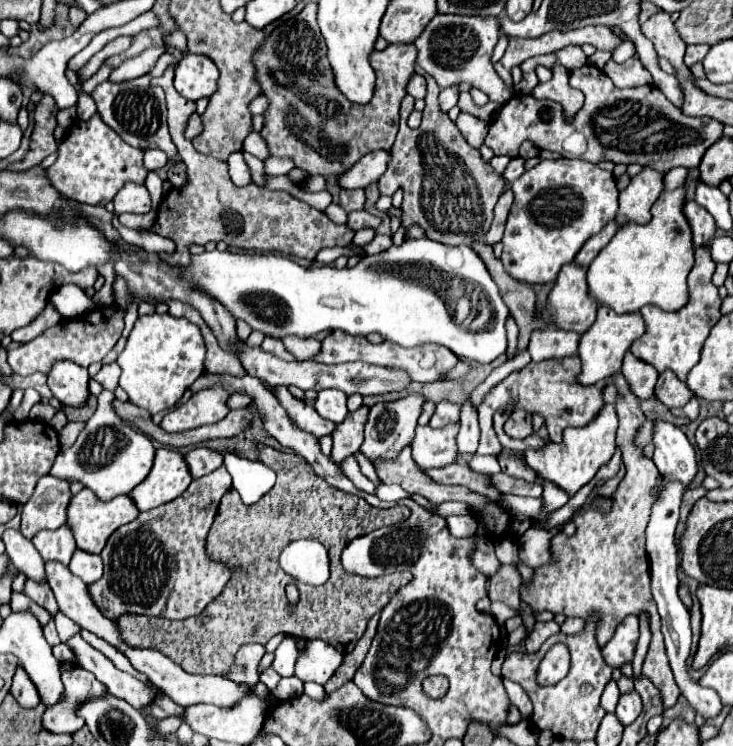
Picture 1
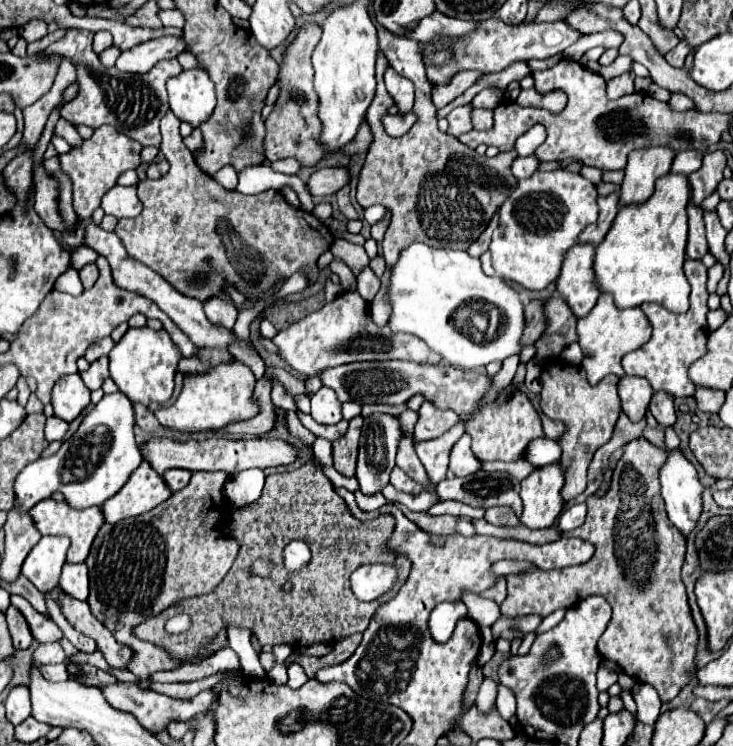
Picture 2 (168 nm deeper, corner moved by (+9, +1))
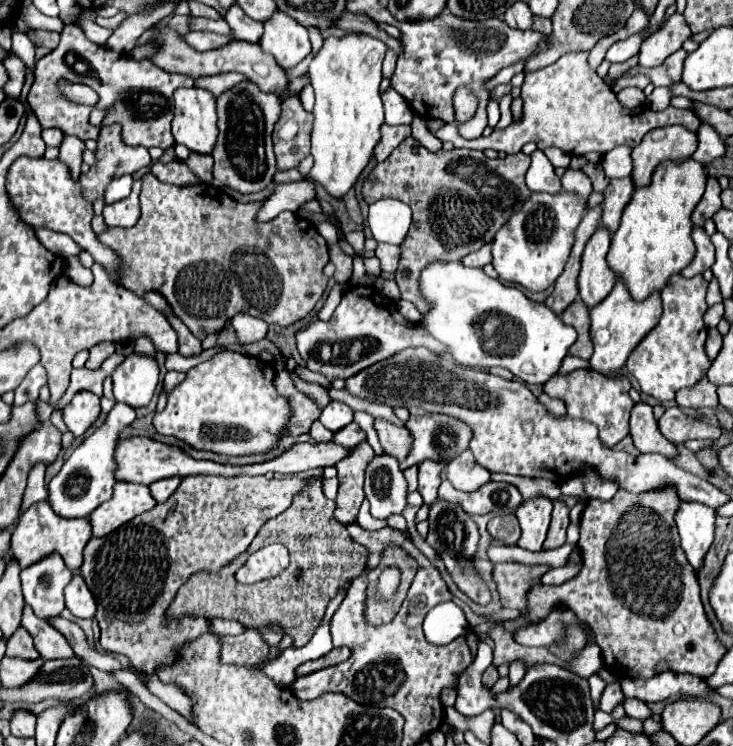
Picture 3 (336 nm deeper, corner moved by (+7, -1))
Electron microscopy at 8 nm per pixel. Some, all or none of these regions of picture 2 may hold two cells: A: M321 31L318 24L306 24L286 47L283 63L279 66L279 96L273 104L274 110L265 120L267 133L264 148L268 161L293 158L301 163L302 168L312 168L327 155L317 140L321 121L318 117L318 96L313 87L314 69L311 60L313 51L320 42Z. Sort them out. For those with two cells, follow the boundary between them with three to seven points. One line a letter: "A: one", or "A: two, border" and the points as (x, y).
A: one

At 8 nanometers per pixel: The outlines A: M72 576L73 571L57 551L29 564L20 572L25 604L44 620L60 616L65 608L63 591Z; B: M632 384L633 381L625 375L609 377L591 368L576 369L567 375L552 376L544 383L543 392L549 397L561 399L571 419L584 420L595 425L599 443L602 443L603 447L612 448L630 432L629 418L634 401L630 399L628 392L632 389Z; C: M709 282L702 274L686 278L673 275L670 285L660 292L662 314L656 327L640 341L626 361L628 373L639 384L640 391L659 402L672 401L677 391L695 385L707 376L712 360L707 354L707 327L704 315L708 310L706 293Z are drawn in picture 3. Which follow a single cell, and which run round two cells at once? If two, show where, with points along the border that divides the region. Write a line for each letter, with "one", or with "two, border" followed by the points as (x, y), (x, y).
A: one
B: one
C: one

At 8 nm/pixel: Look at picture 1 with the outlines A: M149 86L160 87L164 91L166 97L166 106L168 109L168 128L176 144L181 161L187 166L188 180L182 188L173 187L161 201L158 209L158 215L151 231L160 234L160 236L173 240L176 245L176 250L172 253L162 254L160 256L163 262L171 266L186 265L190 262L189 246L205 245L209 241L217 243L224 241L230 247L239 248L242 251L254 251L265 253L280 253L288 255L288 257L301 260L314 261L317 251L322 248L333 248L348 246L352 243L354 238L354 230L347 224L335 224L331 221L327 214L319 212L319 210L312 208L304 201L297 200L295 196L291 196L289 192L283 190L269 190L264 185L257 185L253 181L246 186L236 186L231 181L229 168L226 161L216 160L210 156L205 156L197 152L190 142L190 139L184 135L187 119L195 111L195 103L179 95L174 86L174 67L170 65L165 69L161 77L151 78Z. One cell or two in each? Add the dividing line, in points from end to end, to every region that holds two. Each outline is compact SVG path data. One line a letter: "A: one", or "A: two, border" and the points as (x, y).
A: one

